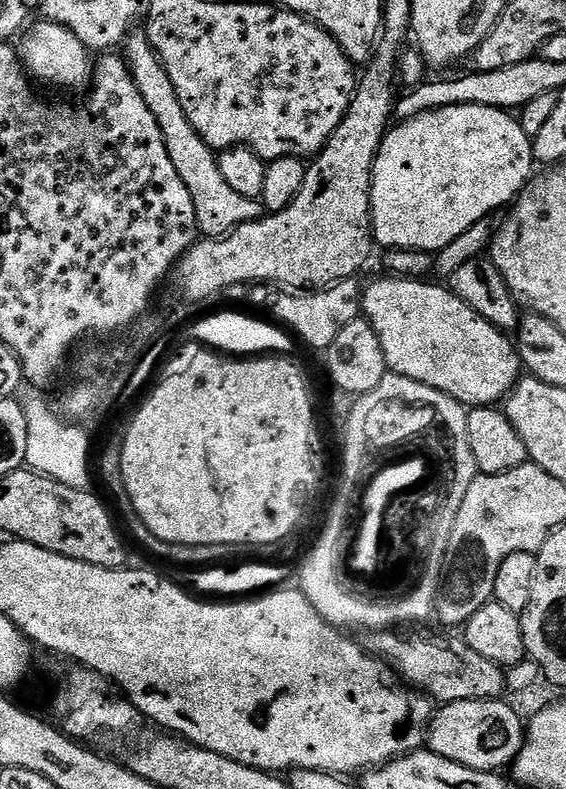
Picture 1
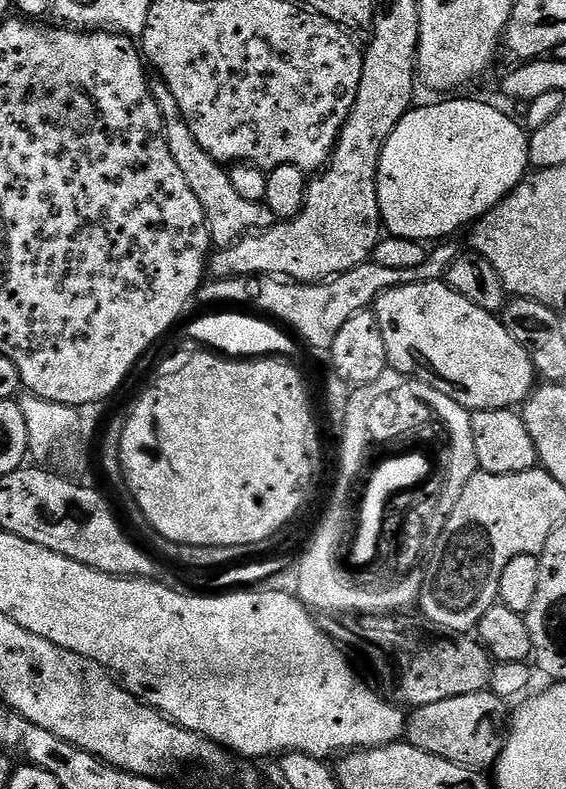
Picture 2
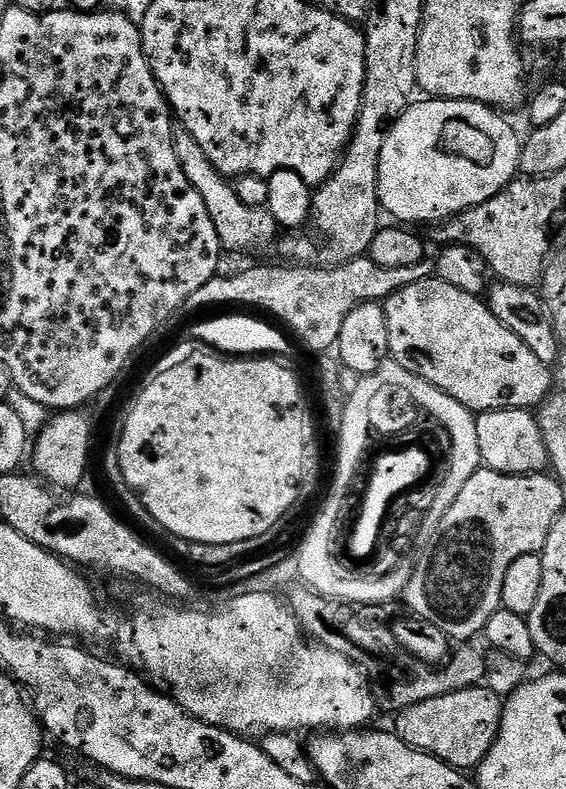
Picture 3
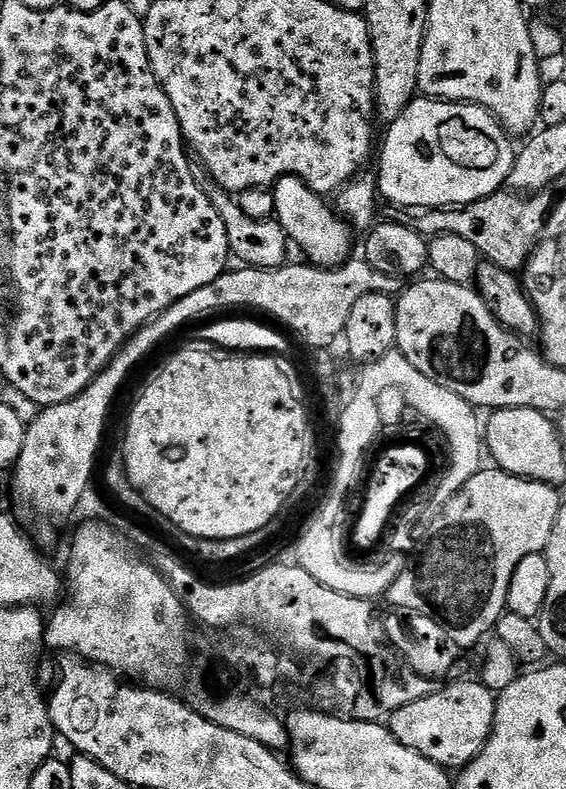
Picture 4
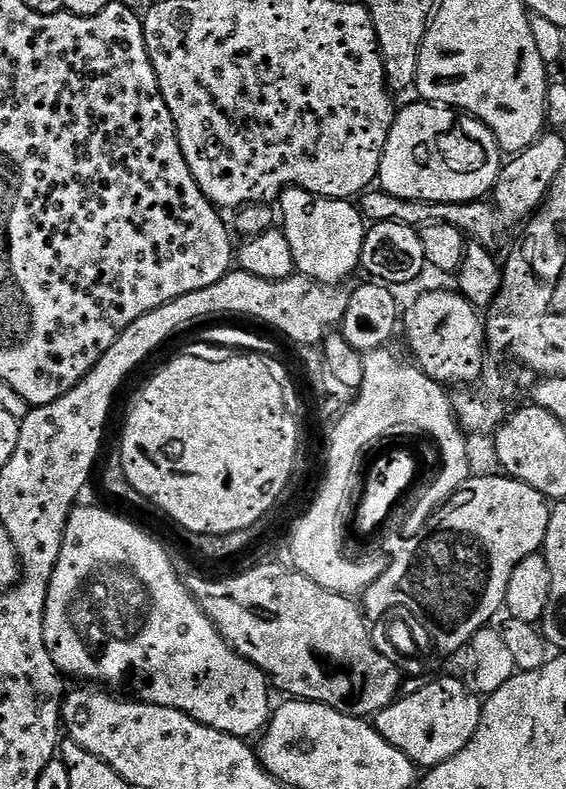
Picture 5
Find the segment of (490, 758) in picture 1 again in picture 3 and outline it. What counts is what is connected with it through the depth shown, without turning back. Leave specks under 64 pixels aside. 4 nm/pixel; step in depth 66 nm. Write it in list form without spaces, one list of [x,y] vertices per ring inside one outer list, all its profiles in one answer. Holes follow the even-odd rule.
[[[477,686],[442,694],[438,698],[426,698],[395,717],[395,735],[405,740],[419,752],[429,752],[445,760],[451,768],[472,770],[479,766],[494,746],[500,733],[501,697],[496,696],[487,686]]]

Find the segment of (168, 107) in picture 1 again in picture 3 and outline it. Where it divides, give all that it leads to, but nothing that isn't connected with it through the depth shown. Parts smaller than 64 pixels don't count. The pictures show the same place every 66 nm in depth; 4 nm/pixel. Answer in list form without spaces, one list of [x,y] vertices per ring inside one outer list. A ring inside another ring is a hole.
[[[177,127],[174,132],[174,154],[178,154],[178,162],[182,162],[182,174],[190,178],[190,186],[202,194],[206,210],[210,210],[210,222],[214,222],[214,230],[218,230],[220,246],[225,253],[260,252],[275,242],[278,225],[274,214],[270,214],[267,207],[246,206],[246,202],[236,196],[233,185],[216,172],[210,158],[202,154],[202,146],[198,146],[192,135],[181,127]]]

